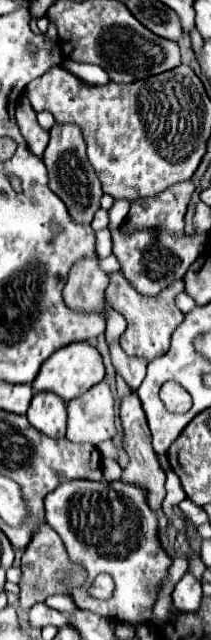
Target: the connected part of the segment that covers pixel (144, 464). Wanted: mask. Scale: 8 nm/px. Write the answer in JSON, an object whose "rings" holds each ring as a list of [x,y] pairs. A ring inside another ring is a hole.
{"rings":[[[129,394],[123,398],[121,402],[121,424],[123,424],[123,448],[129,456],[129,464],[127,468],[123,468],[123,480],[131,482],[131,484],[139,484],[143,488],[149,490],[149,504],[157,510],[159,514],[159,530],[167,528],[167,518],[161,510],[163,498],[165,498],[165,474],[159,468],[159,462],[155,458],[155,450],[151,448],[151,432],[145,420],[145,412],[141,408],[141,400],[137,398],[137,394]]]}

